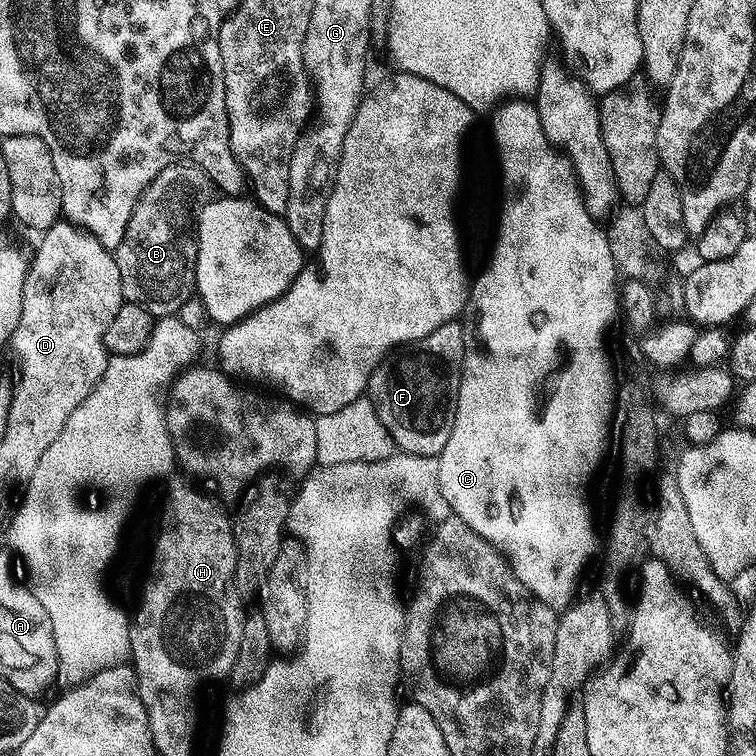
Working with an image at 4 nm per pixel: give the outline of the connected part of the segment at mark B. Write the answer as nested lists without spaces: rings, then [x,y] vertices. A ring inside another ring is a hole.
[[[177,162],[166,166],[154,178],[154,182],[150,182],[150,186],[146,186],[146,190],[138,198],[138,202],[134,206],[134,214],[130,214],[130,222],[126,226],[126,230],[122,234],[122,242],[115,245],[114,255],[116,257],[116,265],[118,266],[118,274],[122,278],[122,294],[125,301],[129,304],[142,304],[147,312],[151,312],[153,317],[159,318],[162,316],[171,316],[179,313],[180,307],[193,299],[196,289],[196,259],[198,258],[197,244],[197,213],[205,203],[211,200],[214,196],[214,185],[211,178],[203,172],[196,164],[191,162]]]

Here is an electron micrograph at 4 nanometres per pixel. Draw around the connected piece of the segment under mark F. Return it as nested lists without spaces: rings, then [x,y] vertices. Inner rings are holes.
[[[453,322],[438,326],[438,330],[426,334],[426,338],[393,348],[372,371],[367,395],[399,451],[439,457],[454,426],[462,369],[464,325]]]

